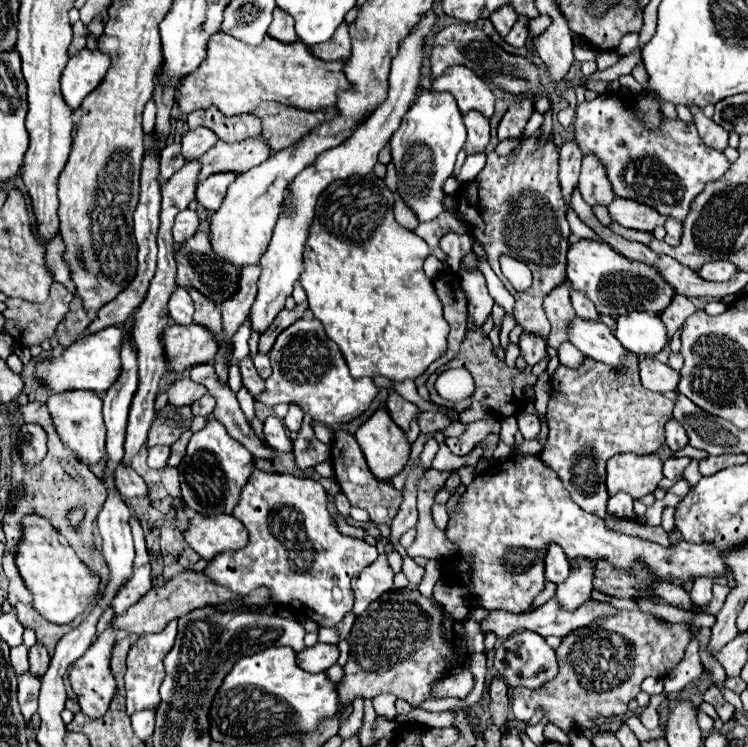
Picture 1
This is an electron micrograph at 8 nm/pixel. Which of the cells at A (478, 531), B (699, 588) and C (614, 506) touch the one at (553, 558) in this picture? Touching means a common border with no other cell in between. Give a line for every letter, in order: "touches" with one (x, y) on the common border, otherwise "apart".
A: touches (544, 556)
B: apart
C: apart

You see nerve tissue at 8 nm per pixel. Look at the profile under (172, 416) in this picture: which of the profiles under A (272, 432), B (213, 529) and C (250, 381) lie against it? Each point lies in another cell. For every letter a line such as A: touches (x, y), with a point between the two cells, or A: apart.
A: apart
B: apart
C: apart

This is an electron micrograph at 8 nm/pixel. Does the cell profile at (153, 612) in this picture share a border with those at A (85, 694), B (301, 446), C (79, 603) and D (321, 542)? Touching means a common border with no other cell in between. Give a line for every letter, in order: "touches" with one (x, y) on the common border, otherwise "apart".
A: touches (118, 627)
B: apart
C: apart
D: touches (220, 586)

